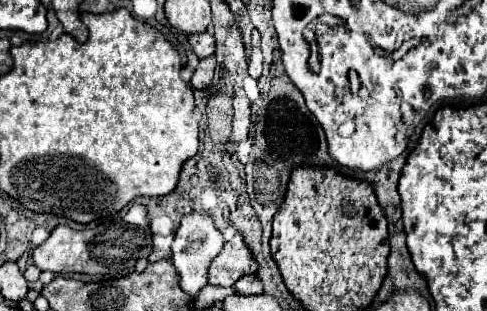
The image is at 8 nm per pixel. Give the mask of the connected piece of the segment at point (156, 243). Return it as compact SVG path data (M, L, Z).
M153 235L151 237L151 255L149 261L157 261L157 259L169 259L171 257L171 243L173 243L173 235Z

